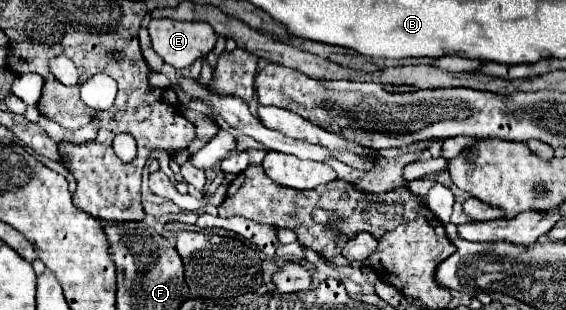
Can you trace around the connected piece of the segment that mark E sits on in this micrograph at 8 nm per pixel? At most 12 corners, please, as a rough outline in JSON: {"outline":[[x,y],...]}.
{"outline":[[152,19],[152,49],[188,67],[216,43],[204,21]]}

